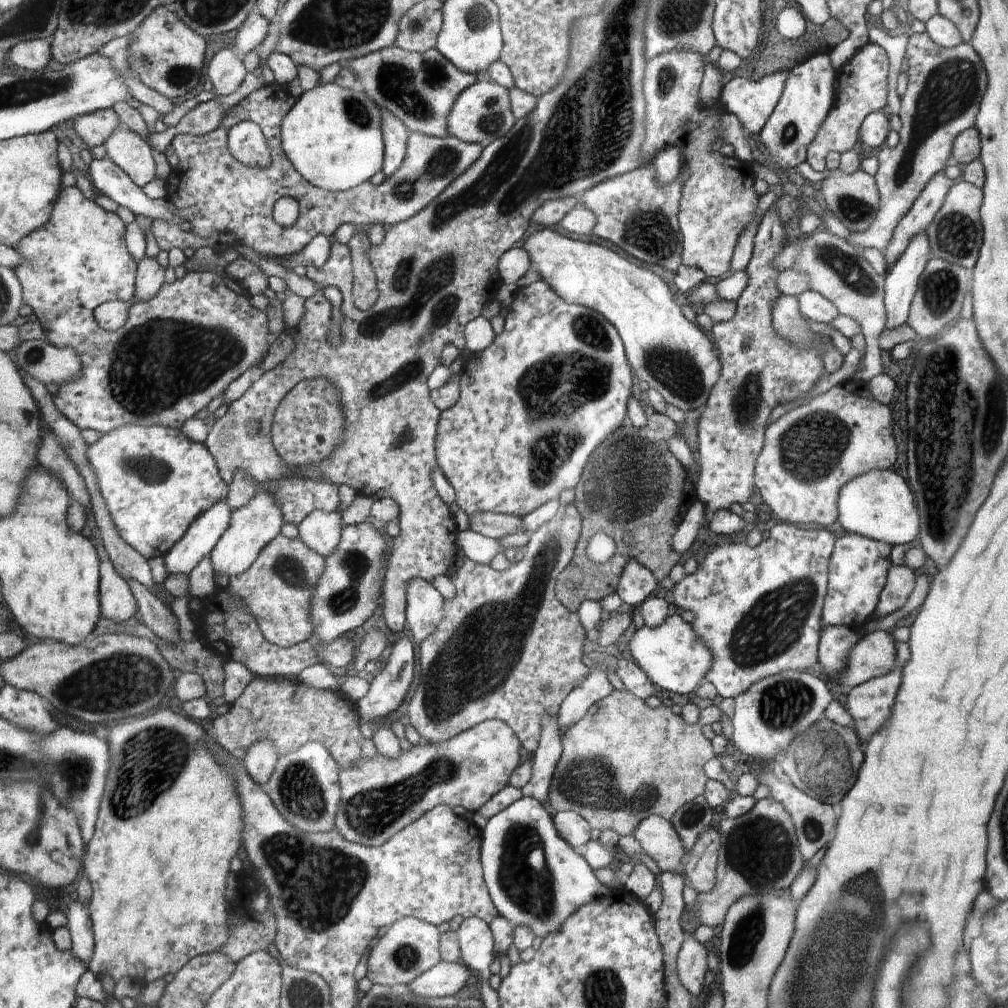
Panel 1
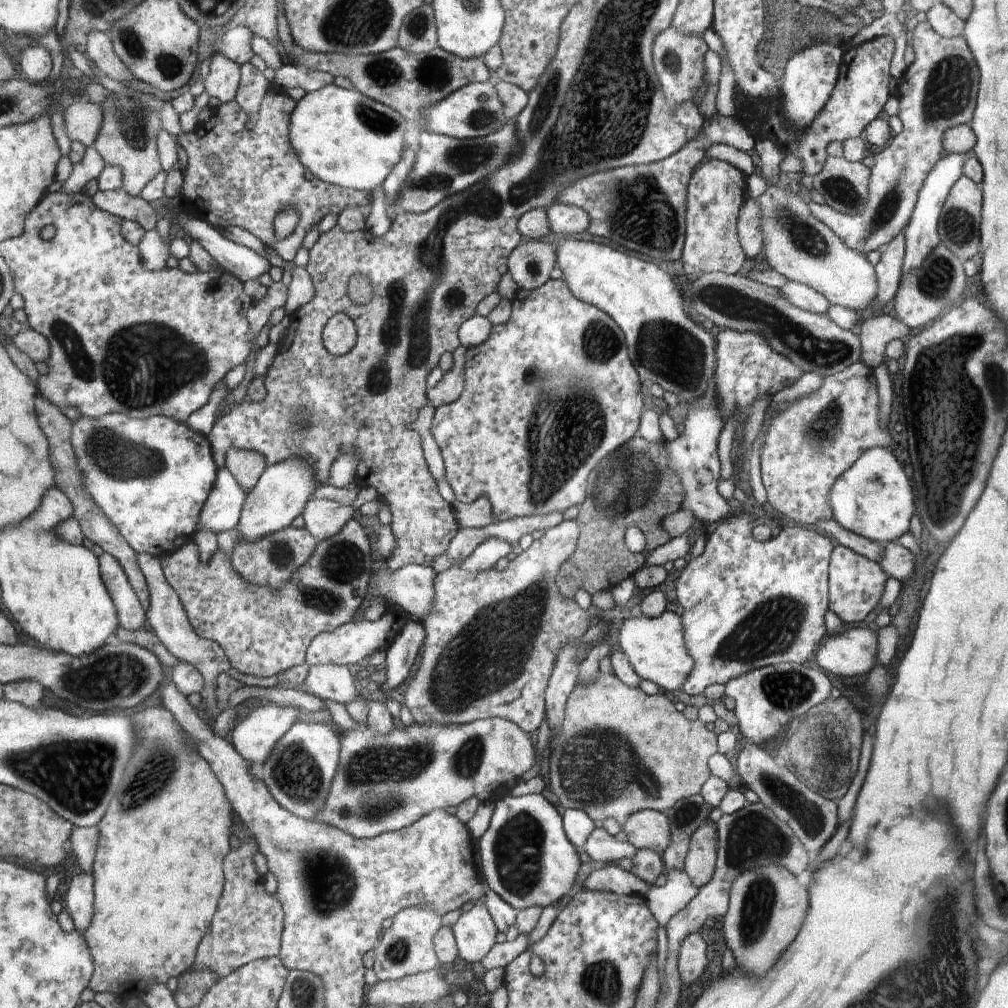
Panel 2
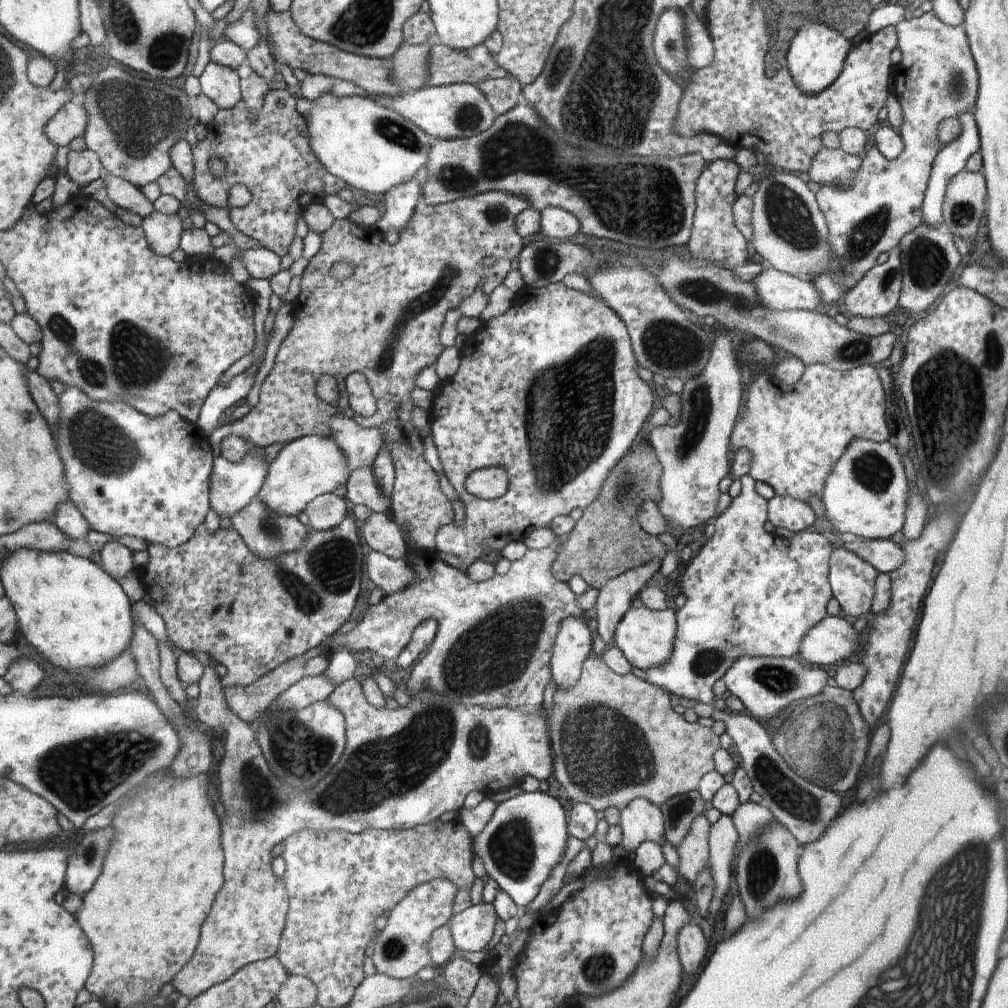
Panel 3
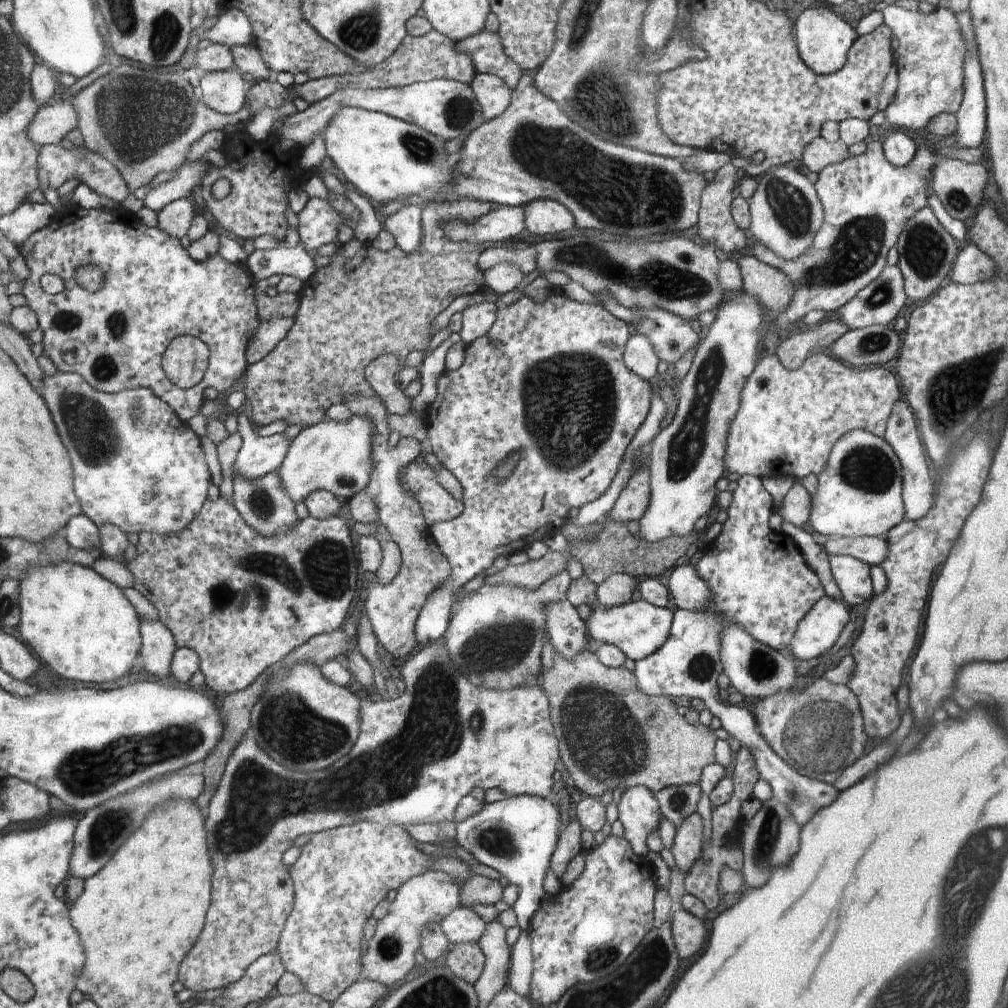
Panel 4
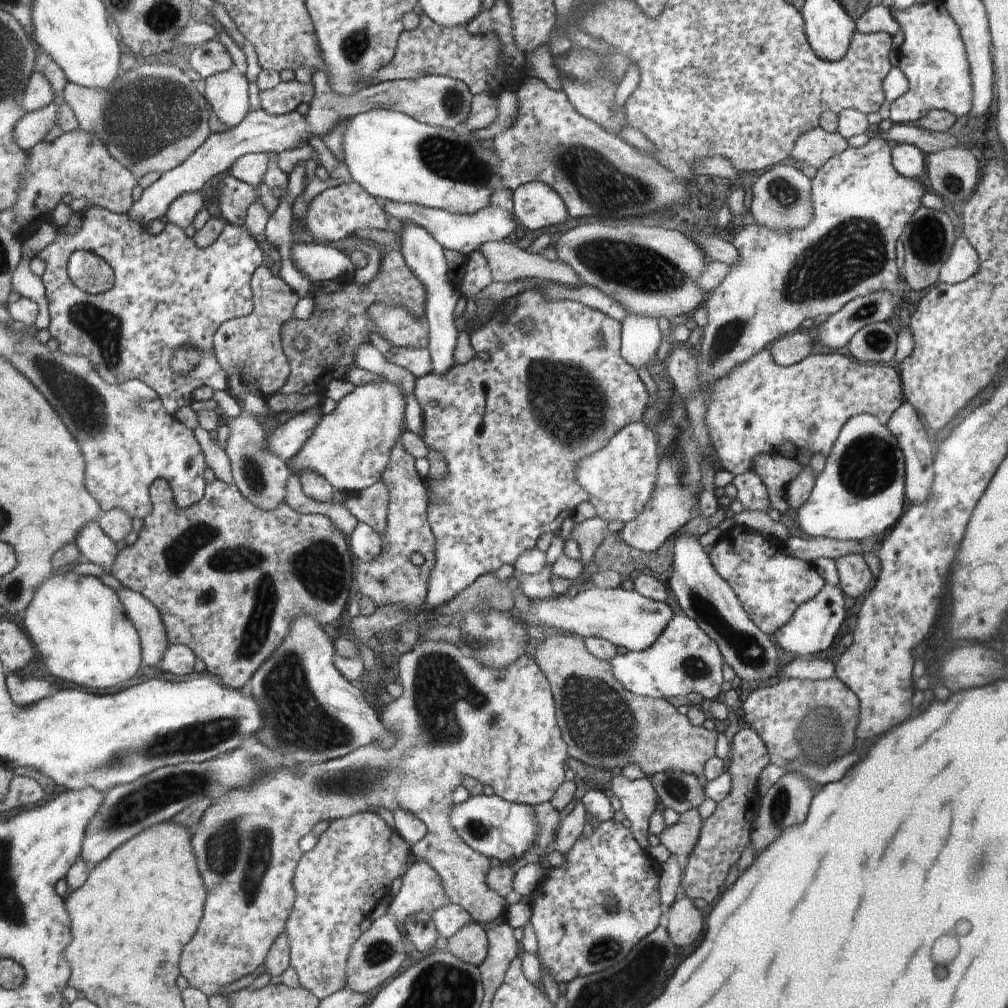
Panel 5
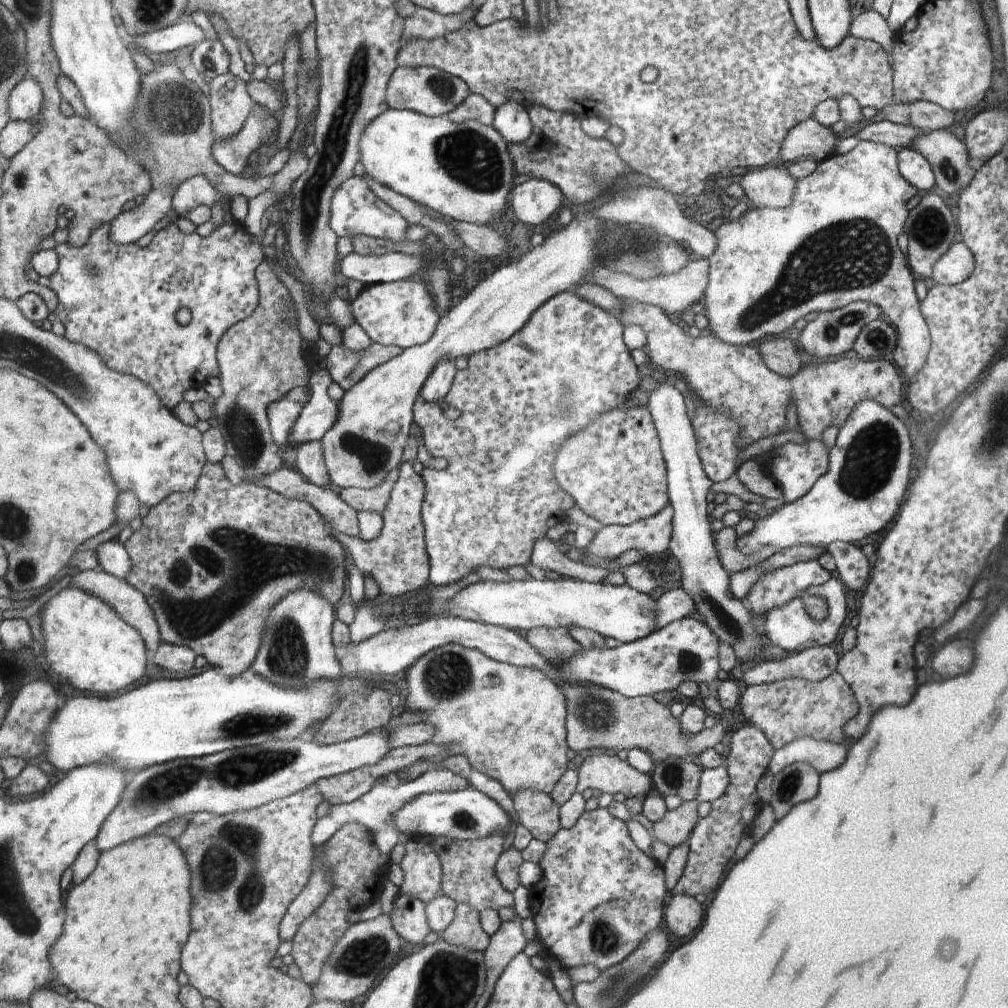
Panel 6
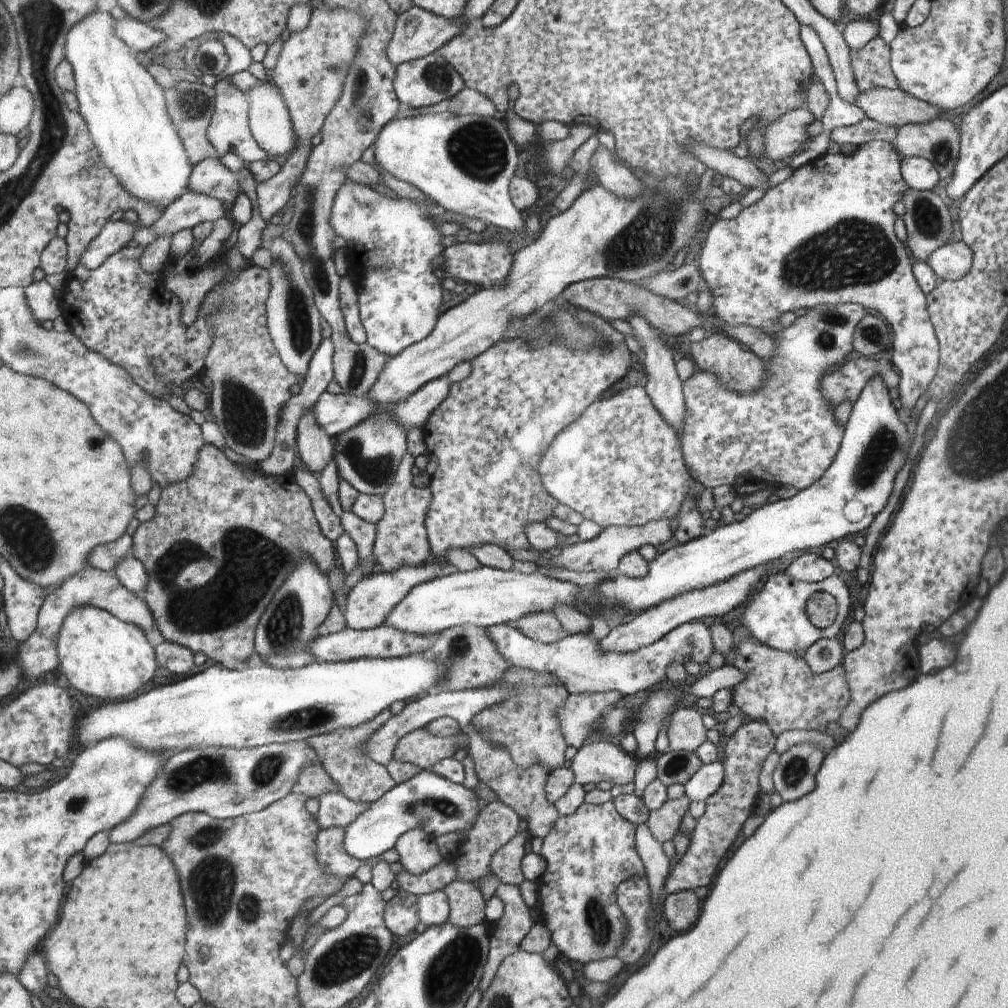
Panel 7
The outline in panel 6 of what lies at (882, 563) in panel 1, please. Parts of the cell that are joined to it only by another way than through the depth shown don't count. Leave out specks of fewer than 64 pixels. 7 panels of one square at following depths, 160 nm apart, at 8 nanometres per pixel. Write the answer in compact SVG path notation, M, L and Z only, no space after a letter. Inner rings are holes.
M834 541L826 546L826 552L833 558L836 572L850 590L860 590L870 576L870 562L864 551L846 541Z

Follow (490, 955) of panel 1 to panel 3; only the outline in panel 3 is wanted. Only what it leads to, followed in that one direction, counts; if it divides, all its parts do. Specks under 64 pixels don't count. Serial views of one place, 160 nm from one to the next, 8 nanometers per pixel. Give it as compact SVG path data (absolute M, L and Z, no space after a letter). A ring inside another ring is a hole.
M492 903L470 905L453 915L448 928L458 952L484 951L492 940L498 919Z

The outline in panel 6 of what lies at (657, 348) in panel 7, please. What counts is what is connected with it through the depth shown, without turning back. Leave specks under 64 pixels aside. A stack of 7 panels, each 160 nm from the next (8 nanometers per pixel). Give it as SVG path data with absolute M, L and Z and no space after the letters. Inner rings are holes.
M658 383L659 385L655 390L649 394L647 409L653 415L653 422L656 424L657 433L661 439L661 451L665 457L665 465L668 467L668 491L669 491L669 504L673 506L675 512L673 518L673 536L669 542L668 554L672 554L679 562L679 570L681 572L681 587L689 594L695 606L693 615L702 621L713 634L717 640L728 642L734 652L736 652L737 659L743 662L743 668L746 668L746 662L752 660L757 655L762 655L765 642L760 642L760 638L756 638L756 630L752 624L752 616L748 606L743 603L742 599L735 597L731 591L731 584L728 584L727 572L722 570L720 562L716 560L716 550L714 550L714 540L710 534L711 522L704 516L704 510L708 506L706 496L710 492L712 482L709 475L704 474L705 468L700 464L698 454L696 454L696 438L690 426L690 419L686 413L686 400L678 389L674 386Z

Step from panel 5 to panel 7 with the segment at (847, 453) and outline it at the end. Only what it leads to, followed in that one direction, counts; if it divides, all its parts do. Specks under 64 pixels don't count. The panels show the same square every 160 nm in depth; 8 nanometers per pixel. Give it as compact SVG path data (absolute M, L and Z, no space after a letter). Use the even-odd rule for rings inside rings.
M874 376L853 404L841 448L821 481L792 498L767 503L742 522L720 526L711 534L659 553L650 562L644 578L629 578L617 571L614 578L604 580L595 589L604 596L606 606L614 606L614 610L618 606L618 612L626 612L631 617L686 592L733 579L736 574L766 565L789 552L820 548L858 534L886 506L894 476L904 464L904 446L908 442L908 430L892 406L888 386L880 376Z

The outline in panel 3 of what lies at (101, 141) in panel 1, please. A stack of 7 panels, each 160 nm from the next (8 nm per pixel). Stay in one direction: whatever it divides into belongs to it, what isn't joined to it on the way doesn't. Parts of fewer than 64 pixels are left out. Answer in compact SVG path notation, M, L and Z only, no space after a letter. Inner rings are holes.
M70 101L64 105L64 108L62 108L62 110L58 112L57 116L53 118L53 121L50 122L47 127L47 133L56 146L70 146L73 140L85 136L88 125L89 112L83 101L78 104L74 104L74 102Z

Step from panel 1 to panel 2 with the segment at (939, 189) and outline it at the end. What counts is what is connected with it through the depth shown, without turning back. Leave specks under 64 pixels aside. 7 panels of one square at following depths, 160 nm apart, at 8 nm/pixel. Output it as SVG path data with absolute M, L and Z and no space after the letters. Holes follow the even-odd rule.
M898 233L894 242L890 241L882 249L881 258L876 266L879 282L877 300L873 305L875 313L880 313L890 300L896 300L899 286L902 284L902 265L905 258L905 234Z

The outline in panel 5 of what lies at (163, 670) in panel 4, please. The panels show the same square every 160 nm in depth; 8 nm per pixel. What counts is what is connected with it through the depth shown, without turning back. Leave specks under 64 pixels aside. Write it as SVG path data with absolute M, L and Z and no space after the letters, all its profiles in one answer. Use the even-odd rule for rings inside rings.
M123 587L117 595L133 626L141 634L142 660L147 666L158 666L169 646L158 610L134 590Z

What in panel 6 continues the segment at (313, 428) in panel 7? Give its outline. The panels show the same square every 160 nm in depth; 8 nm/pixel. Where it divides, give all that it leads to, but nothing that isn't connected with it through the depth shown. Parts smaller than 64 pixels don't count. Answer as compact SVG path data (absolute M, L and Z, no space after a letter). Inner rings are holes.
M320 441L304 443L298 446L296 468L310 484L319 487L331 482L328 467L325 465L324 451Z

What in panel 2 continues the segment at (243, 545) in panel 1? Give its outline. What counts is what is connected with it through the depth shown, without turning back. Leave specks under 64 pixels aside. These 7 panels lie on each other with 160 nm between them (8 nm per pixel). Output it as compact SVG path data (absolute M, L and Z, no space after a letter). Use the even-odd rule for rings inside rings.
M290 457L282 463L267 466L258 483L248 494L248 500L241 513L241 521L237 525L238 530L248 542L254 542L260 540L262 536L290 527L292 520L304 510L309 496L317 486L318 482L311 473L311 467L300 457Z

